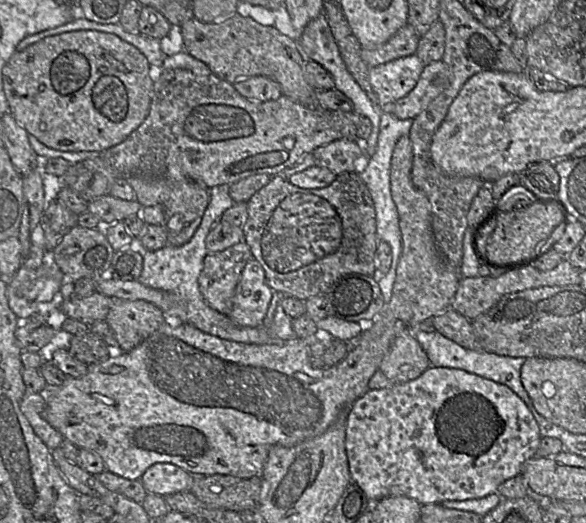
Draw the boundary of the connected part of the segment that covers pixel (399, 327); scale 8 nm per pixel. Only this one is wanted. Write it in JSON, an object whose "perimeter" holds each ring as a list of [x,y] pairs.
{"perimeter":[[[404,135],[402,136],[398,142],[395,145],[393,154],[392,154],[392,158],[391,158],[391,169],[390,169],[390,190],[391,190],[391,197],[396,205],[397,208],[397,212],[398,212],[398,217],[399,217],[399,228],[400,228],[400,232],[401,232],[401,239],[402,239],[402,252],[399,258],[399,262],[396,268],[396,276],[395,276],[395,281],[393,284],[393,289],[392,289],[392,295],[391,295],[391,299],[388,303],[385,304],[384,308],[382,309],[382,311],[377,315],[377,317],[370,322],[361,332],[361,334],[354,340],[351,341],[346,341],[349,343],[349,349],[348,352],[345,356],[345,358],[340,361],[339,363],[337,363],[334,366],[331,367],[324,367],[322,369],[315,369],[310,365],[309,362],[309,358],[310,356],[310,351],[309,351],[309,347],[311,345],[311,343],[313,343],[314,341],[316,341],[317,336],[315,337],[308,337],[306,339],[294,339],[291,341],[287,341],[285,343],[272,343],[272,344],[263,344],[263,345],[256,345],[256,344],[247,344],[247,343],[240,343],[240,342],[236,342],[236,341],[228,341],[228,340],[224,340],[221,339],[217,336],[213,336],[207,333],[202,332],[201,330],[197,329],[196,327],[194,327],[193,325],[189,324],[189,323],[183,323],[180,321],[169,321],[167,319],[167,322],[164,323],[158,330],[156,330],[154,333],[152,333],[148,338],[146,338],[144,341],[142,341],[138,346],[136,346],[133,350],[129,351],[129,352],[114,352],[114,354],[112,354],[111,357],[109,357],[107,360],[102,361],[102,362],[98,362],[95,364],[90,364],[88,365],[88,370],[87,373],[81,377],[78,378],[74,378],[74,377],[66,377],[66,379],[64,380],[64,382],[59,385],[59,386],[51,386],[51,385],[47,385],[43,391],[41,391],[39,394],[42,395],[42,397],[45,400],[45,408],[44,408],[44,412],[43,412],[43,417],[58,431],[60,432],[64,439],[70,441],[71,443],[73,443],[74,445],[76,445],[79,449],[80,448],[84,448],[84,449],[88,449],[88,450],[92,450],[95,451],[96,453],[98,453],[106,466],[106,470],[119,475],[121,477],[130,479],[130,480],[139,480],[141,479],[141,477],[143,476],[143,474],[147,471],[147,469],[156,464],[156,463],[170,463],[170,464],[174,464],[176,466],[181,467],[182,469],[184,469],[185,471],[187,471],[188,473],[192,474],[193,477],[195,478],[195,476],[211,476],[211,475],[228,475],[228,476],[233,476],[233,477],[238,477],[238,478],[251,478],[254,476],[260,476],[262,475],[265,463],[267,461],[268,458],[268,453],[269,450],[271,449],[272,446],[274,445],[281,445],[281,446],[286,446],[286,447],[291,447],[294,446],[298,443],[301,443],[305,440],[308,439],[312,439],[314,437],[317,437],[321,434],[323,434],[335,421],[337,421],[339,418],[341,418],[343,416],[343,414],[345,413],[345,424],[346,424],[346,414],[349,410],[349,408],[351,407],[351,405],[354,403],[355,400],[357,400],[358,398],[360,398],[361,396],[363,396],[369,389],[368,387],[368,383],[370,378],[373,376],[373,374],[376,372],[376,370],[378,370],[378,367],[381,363],[381,361],[383,360],[384,356],[388,353],[393,341],[395,340],[395,338],[399,335],[399,334],[404,334],[404,333],[411,333],[415,328],[417,328],[421,323],[423,323],[424,321],[426,321],[427,319],[432,319],[434,316],[444,312],[447,309],[451,309],[451,303],[454,299],[455,293],[458,289],[458,284],[459,284],[459,280],[461,278],[461,275],[459,273],[459,271],[454,268],[451,264],[449,264],[440,254],[435,240],[434,240],[434,236],[433,236],[433,231],[431,228],[431,207],[430,207],[430,203],[427,199],[427,197],[425,196],[424,193],[422,193],[421,191],[419,191],[412,182],[412,177],[411,177],[411,170],[412,170],[412,164],[413,164],[413,149],[412,149],[412,143],[411,140],[409,138],[409,136]]]}

